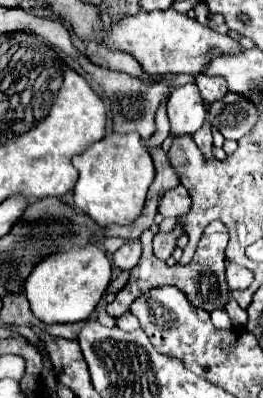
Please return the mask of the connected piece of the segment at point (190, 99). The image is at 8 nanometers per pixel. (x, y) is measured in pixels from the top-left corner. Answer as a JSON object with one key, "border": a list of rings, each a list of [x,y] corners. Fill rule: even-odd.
{"border":[[[195,83],[175,89],[167,101],[167,117],[171,123],[171,135],[193,135],[205,123],[203,99]]]}

